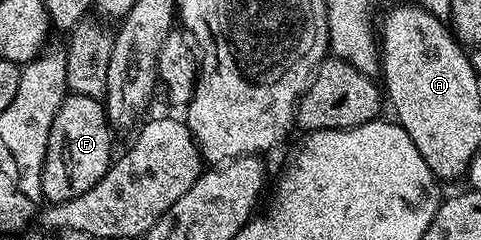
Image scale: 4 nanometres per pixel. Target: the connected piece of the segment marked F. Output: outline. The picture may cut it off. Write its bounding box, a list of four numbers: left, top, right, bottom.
[43,94,113,204]

